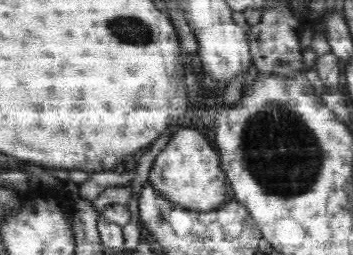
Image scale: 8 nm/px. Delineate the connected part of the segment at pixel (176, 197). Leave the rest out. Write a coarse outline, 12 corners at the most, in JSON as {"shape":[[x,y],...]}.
{"shape":[[196,129],[170,137],[150,185],[183,209],[216,210],[226,175]]}

